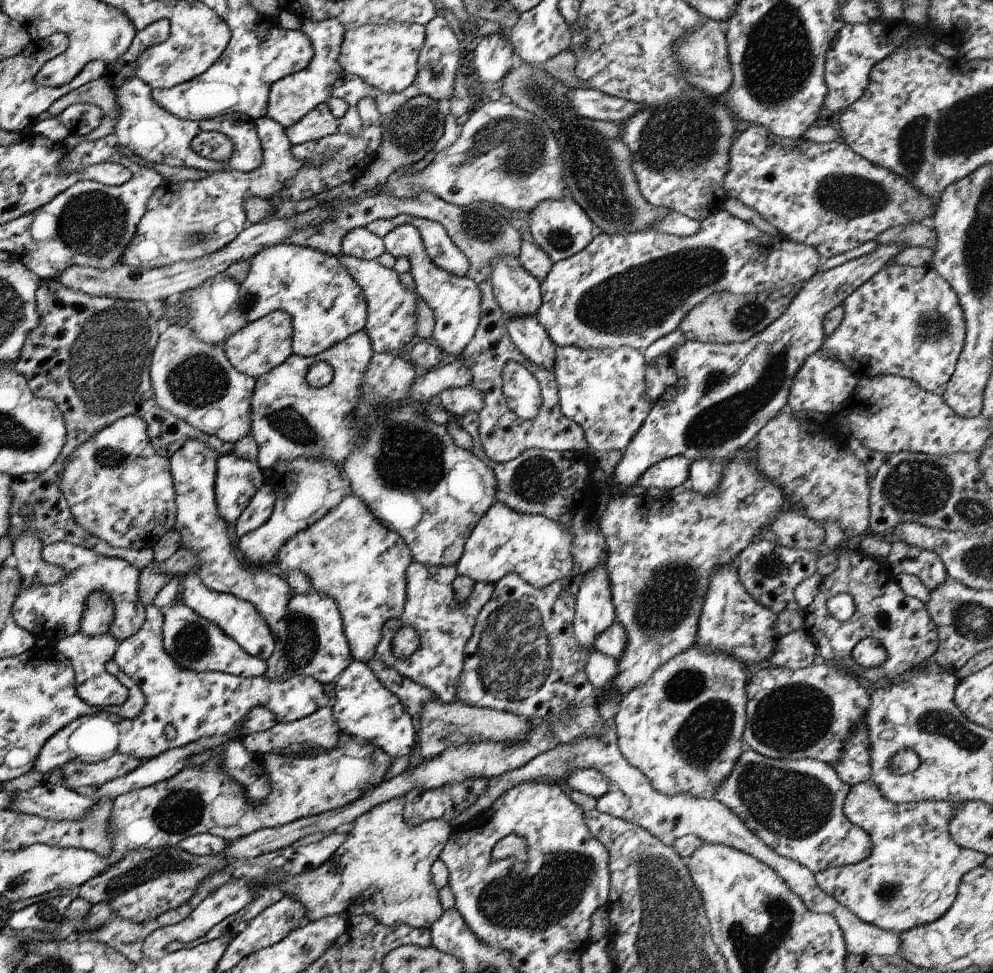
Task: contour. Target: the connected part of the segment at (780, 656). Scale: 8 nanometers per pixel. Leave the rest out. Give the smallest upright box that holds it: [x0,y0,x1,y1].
[766,628,818,670]

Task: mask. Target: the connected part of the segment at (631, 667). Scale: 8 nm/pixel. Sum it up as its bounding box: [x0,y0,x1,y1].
[598,452,797,696]

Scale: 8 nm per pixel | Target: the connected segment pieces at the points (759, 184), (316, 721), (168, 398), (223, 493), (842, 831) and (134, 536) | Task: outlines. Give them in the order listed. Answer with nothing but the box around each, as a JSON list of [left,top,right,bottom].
[[723,125,938,263],[241,706,340,756],[148,324,256,444],[213,452,265,524],[711,748,872,874],[59,415,174,551]]

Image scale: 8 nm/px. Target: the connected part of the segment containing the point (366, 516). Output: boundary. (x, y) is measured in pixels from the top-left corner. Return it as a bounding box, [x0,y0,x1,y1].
[275,494,412,662]

